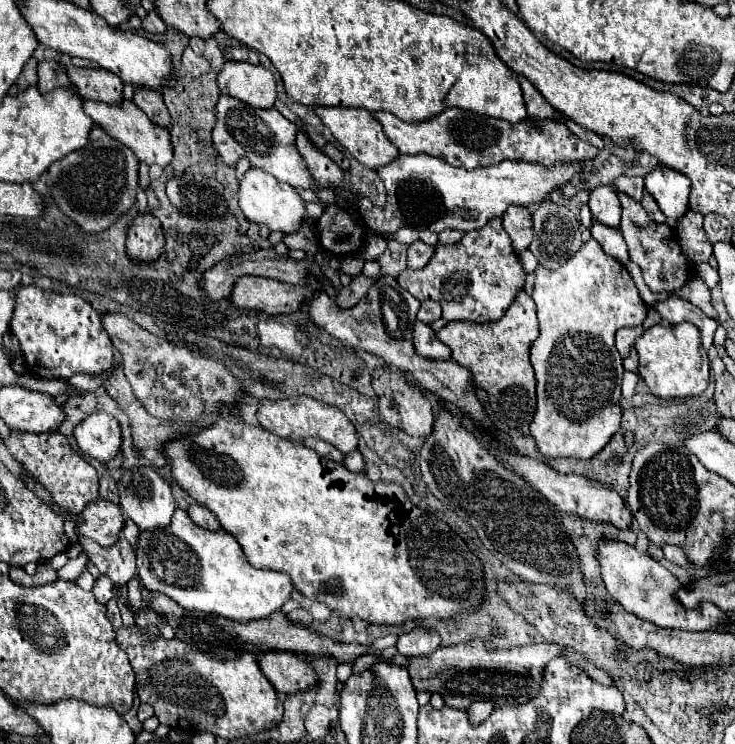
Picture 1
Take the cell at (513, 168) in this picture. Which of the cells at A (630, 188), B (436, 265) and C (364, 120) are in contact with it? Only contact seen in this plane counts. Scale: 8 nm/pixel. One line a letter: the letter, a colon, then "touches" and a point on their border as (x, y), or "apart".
A: apart
B: touches (484, 225)
C: touches (389, 162)

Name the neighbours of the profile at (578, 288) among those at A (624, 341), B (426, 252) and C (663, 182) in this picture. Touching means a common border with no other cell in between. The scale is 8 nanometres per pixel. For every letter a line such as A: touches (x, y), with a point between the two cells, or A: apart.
A: touches (615, 338)
B: apart
C: apart

